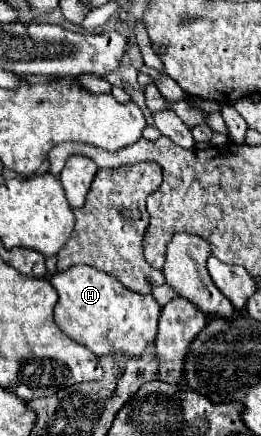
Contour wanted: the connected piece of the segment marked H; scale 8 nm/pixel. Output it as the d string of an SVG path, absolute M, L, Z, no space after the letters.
M75 265L63 273L55 273L51 285L59 297L53 309L57 327L95 355L127 351L137 357L155 341L161 307L153 295L129 291L115 277L91 265Z

